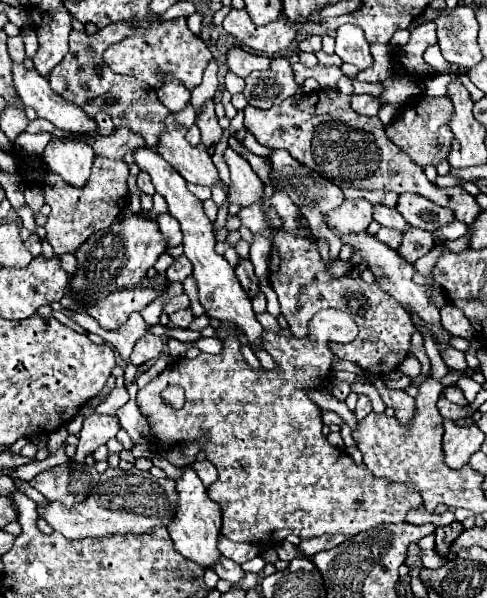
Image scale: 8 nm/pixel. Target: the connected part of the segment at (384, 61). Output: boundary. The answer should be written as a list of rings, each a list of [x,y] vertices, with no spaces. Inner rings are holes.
[[[373,43],[370,51],[374,57],[374,63],[355,78],[358,81],[382,82],[394,73],[394,61],[390,53],[389,44]]]

